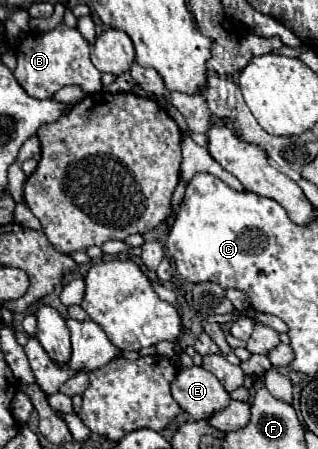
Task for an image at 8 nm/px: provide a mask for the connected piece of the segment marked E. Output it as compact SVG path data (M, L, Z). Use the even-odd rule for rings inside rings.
M203 367L179 369L175 381L171 383L171 393L181 409L195 421L209 419L231 403L231 397L219 379Z

